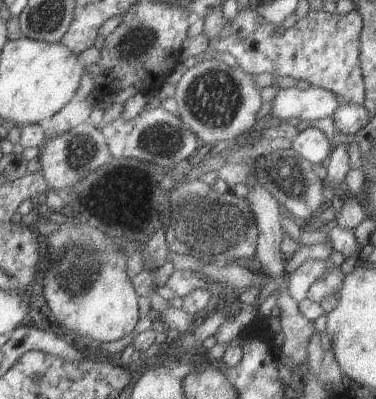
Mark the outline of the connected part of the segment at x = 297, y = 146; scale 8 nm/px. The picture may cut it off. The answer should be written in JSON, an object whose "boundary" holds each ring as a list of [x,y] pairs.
{"boundary":[[[315,127],[302,130],[291,140],[292,150],[311,164],[324,164],[331,145],[326,135]]]}

